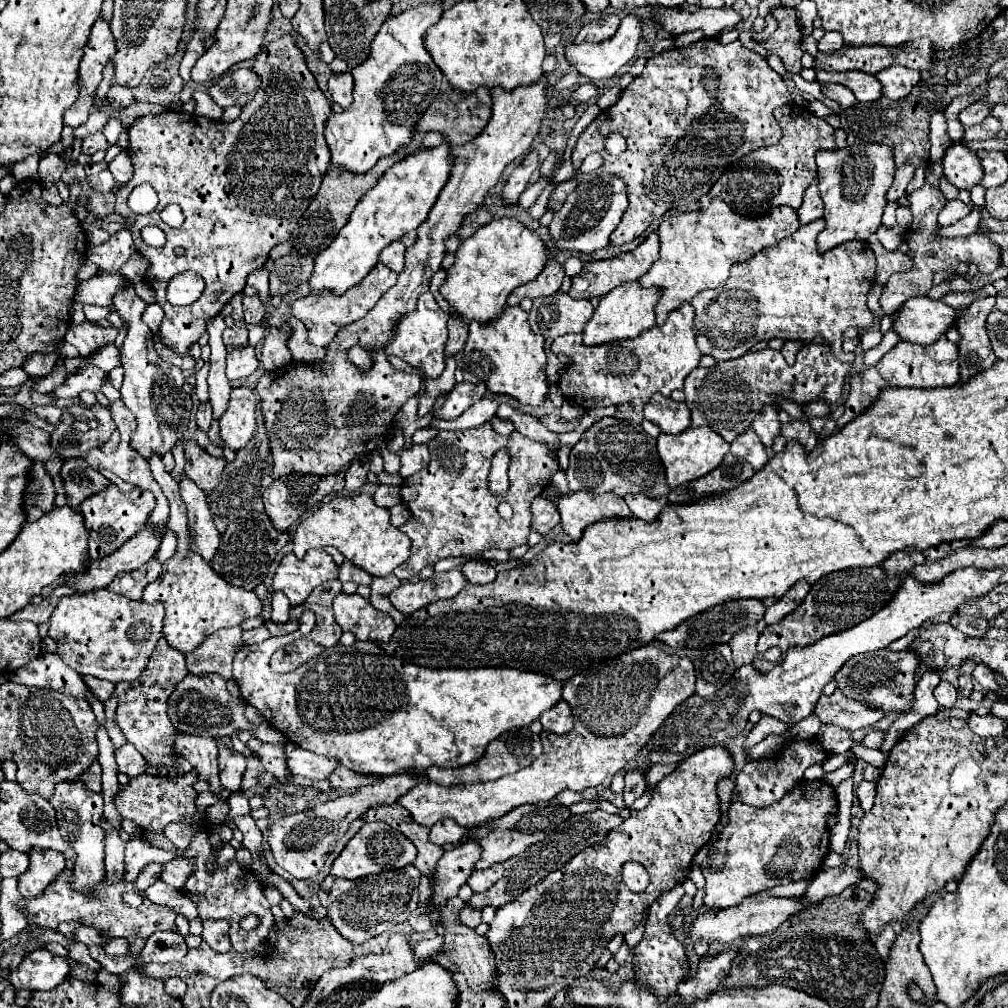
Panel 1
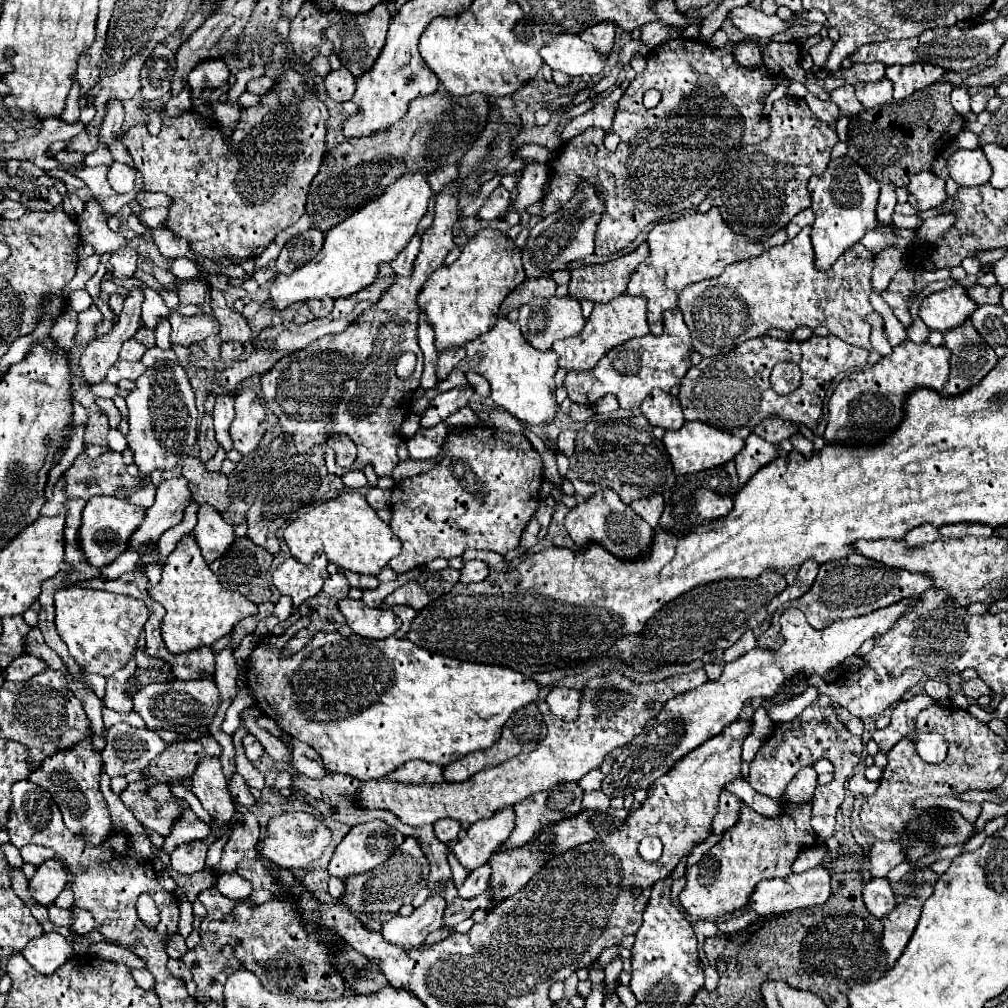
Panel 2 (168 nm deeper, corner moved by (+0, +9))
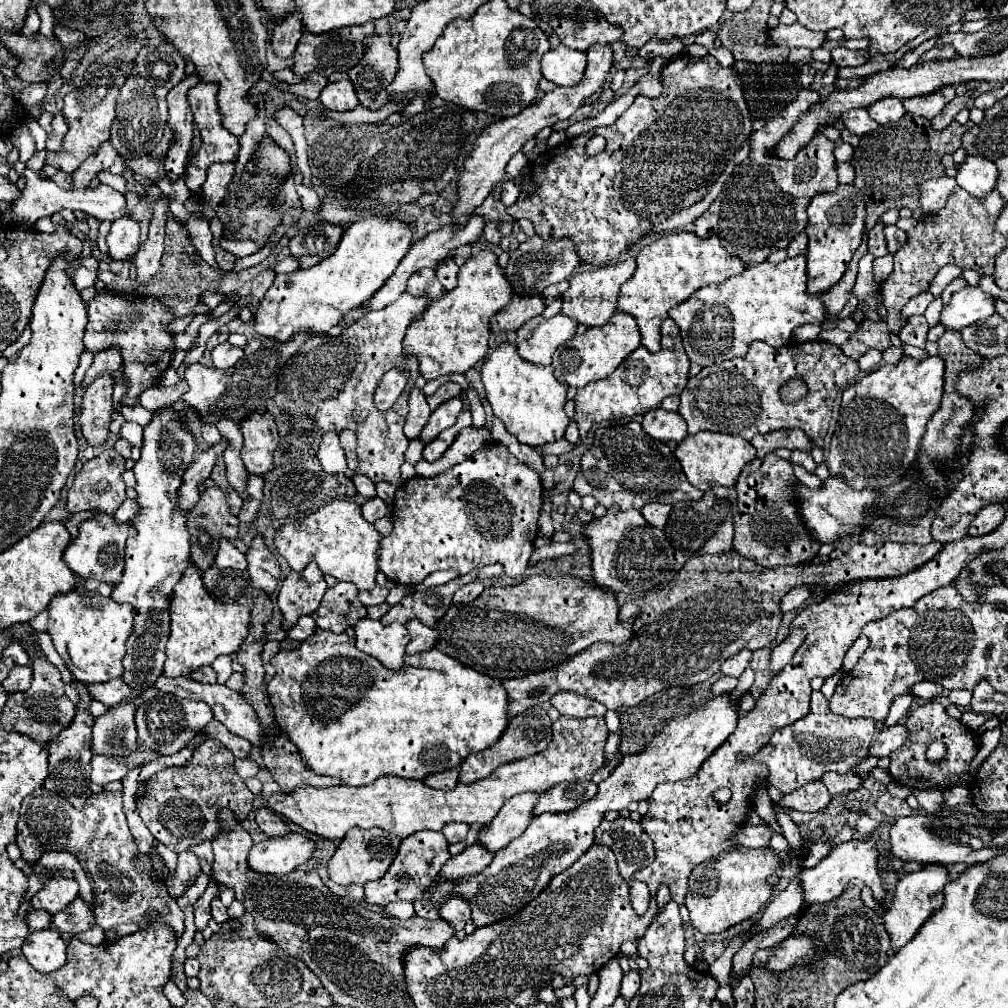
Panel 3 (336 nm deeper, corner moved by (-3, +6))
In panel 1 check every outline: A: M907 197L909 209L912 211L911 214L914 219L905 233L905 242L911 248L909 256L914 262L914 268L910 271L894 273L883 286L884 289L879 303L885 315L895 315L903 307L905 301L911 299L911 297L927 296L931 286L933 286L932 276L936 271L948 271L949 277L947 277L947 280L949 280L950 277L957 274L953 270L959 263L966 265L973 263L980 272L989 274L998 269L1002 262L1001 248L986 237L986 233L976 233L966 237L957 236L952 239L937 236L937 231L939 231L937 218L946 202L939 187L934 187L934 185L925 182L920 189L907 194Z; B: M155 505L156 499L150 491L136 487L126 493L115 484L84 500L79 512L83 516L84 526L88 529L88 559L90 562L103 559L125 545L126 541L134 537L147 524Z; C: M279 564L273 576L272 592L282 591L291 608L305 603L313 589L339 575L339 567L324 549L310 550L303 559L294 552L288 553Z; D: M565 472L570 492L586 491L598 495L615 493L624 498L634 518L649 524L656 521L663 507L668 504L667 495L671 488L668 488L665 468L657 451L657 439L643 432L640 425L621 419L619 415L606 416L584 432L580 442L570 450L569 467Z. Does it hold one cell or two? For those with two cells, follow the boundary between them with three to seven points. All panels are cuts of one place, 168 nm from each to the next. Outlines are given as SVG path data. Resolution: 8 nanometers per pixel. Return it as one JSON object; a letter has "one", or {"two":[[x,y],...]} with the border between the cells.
{"A":"one","B":"one","C":"one","D":{"two":[[666,496],[652,498],[643,493],[629,493],[623,497]]}}

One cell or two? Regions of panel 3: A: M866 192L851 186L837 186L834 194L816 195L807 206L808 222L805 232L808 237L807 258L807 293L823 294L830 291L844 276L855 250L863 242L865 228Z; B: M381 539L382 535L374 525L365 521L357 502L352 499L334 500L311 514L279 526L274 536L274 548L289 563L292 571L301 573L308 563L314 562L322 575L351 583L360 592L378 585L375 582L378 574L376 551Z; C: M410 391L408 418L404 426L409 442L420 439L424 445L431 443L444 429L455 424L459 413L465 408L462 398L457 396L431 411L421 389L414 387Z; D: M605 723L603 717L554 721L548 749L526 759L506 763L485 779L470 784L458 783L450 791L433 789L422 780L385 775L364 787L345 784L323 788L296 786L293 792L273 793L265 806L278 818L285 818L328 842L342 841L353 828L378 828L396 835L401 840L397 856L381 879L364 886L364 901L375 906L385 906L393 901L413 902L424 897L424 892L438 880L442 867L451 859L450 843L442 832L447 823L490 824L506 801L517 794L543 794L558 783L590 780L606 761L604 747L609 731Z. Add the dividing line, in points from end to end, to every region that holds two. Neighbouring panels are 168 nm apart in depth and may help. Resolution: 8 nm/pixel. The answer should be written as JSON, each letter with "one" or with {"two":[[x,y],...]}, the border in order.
{"A":"one","B":"one","C":{"two":[[432,411],[421,429],[420,438]]},"D":{"two":[[441,831],[422,829],[413,832],[401,840]]}}

